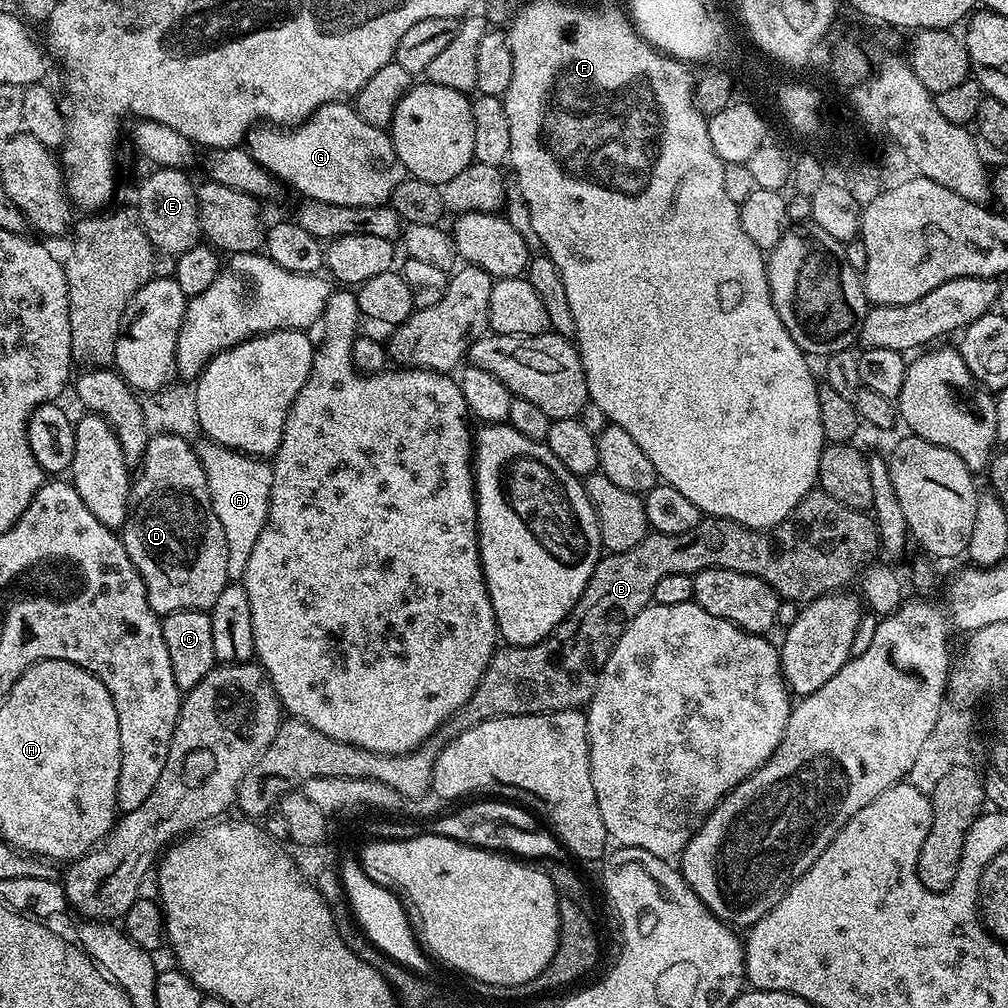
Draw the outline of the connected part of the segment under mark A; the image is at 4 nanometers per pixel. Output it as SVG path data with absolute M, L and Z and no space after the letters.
M211 442L199 445L198 451L206 474L208 493L214 506L214 514L218 514L218 522L222 522L224 533L228 539L229 577L243 577L246 562L250 562L250 550L254 550L254 542L258 542L258 534L262 534L262 526L268 517L270 490L272 489L272 465L267 459L258 456L245 456L242 452L236 452L232 448L221 448L219 444Z

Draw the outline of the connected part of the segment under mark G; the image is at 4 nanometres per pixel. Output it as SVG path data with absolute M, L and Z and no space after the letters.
M348 102L327 104L295 126L257 126L248 133L246 147L249 155L275 176L281 185L301 192L301 197L330 202L334 206L378 206L391 201L394 190L406 179L406 173L385 129L370 126Z

